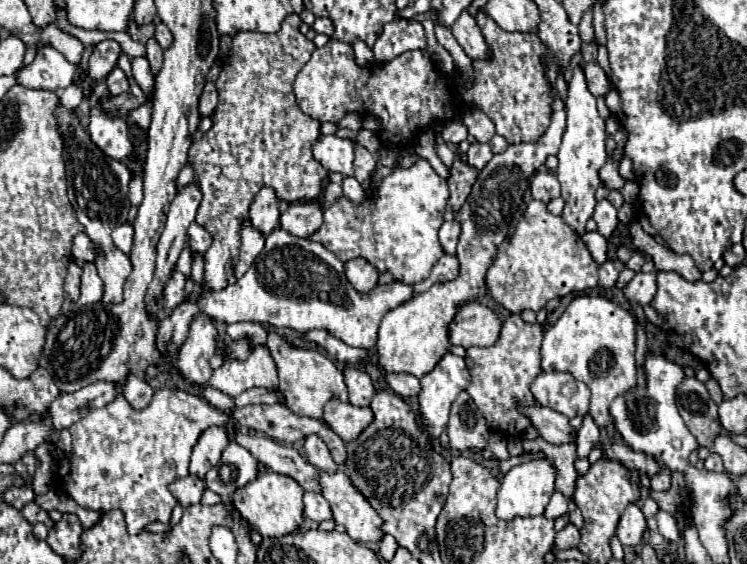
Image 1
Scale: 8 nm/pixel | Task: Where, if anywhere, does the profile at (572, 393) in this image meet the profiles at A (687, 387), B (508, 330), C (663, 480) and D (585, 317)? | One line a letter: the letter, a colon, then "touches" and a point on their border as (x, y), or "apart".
A: apart
B: touches (531, 384)
C: apart
D: touches (575, 380)

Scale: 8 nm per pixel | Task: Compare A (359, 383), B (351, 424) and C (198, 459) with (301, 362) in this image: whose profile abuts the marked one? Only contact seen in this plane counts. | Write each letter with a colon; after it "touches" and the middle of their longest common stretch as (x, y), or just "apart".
A: touches (345, 384)
B: touches (329, 400)
C: apart

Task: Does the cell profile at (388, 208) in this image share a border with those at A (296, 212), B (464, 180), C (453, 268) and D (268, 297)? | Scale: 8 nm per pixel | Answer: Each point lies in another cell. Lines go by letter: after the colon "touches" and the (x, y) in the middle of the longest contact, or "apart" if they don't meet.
A: touches (319, 225)
B: touches (448, 194)
C: touches (429, 271)
D: touches (326, 248)

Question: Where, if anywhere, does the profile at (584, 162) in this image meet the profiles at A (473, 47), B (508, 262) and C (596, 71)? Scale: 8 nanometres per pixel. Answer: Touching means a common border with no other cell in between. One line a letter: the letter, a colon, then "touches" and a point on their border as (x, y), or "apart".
A: apart
B: touches (570, 226)
C: touches (586, 83)

